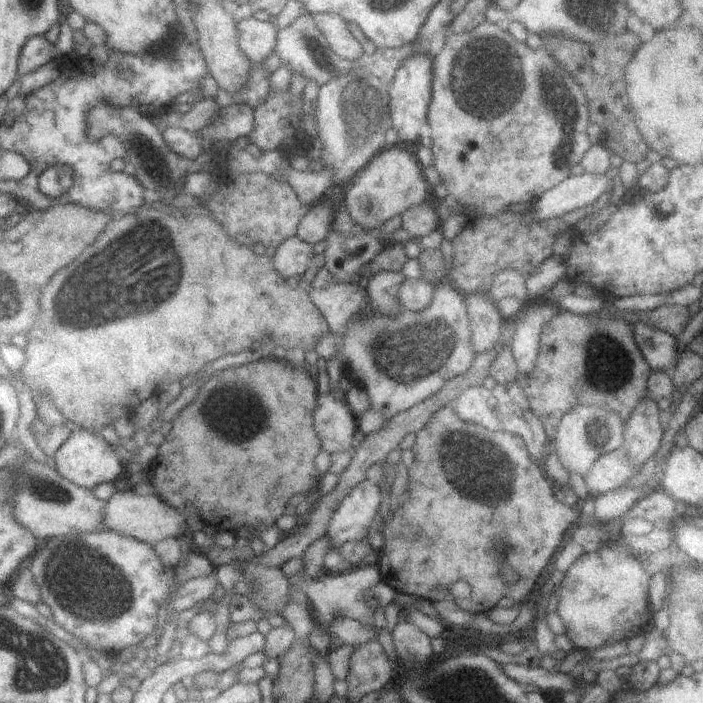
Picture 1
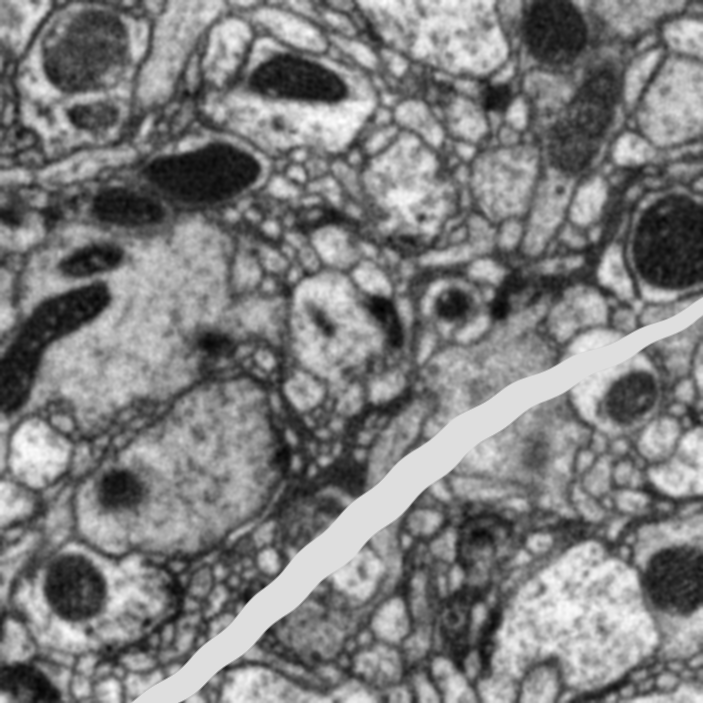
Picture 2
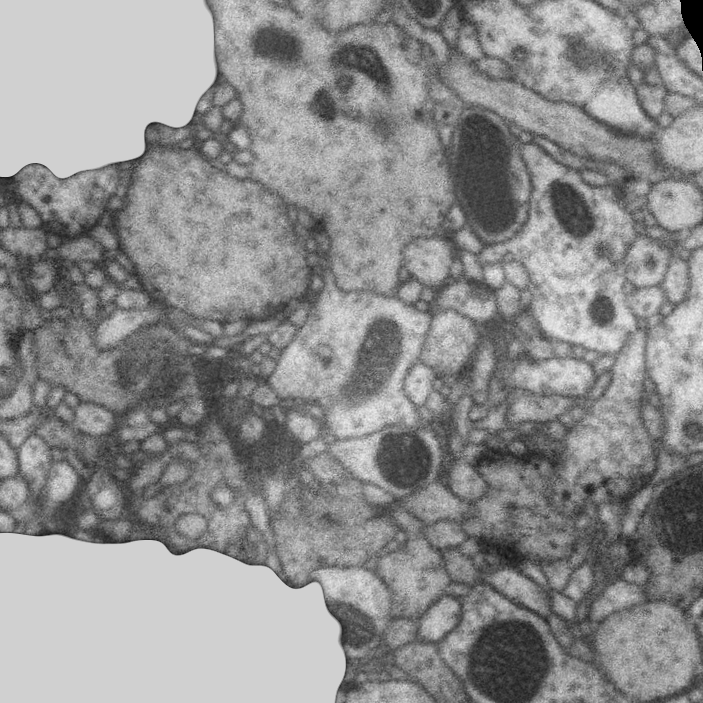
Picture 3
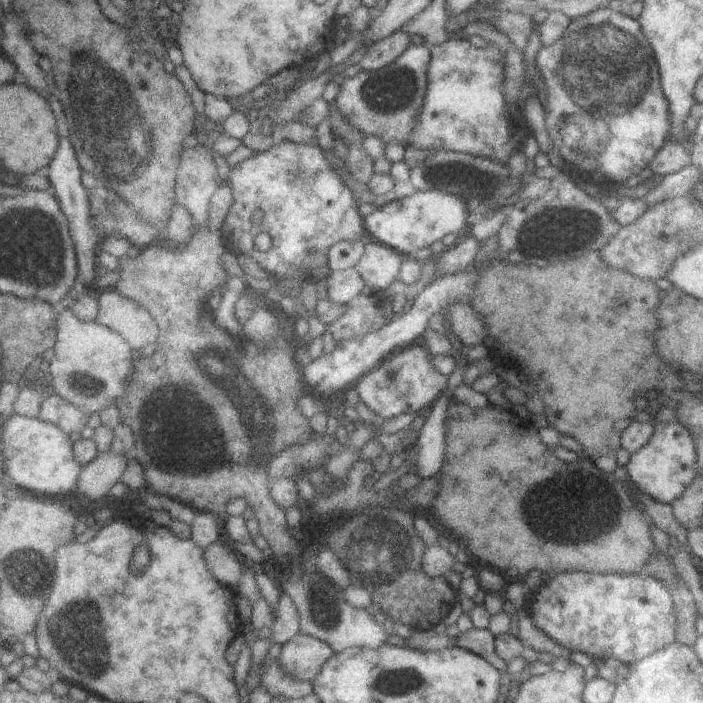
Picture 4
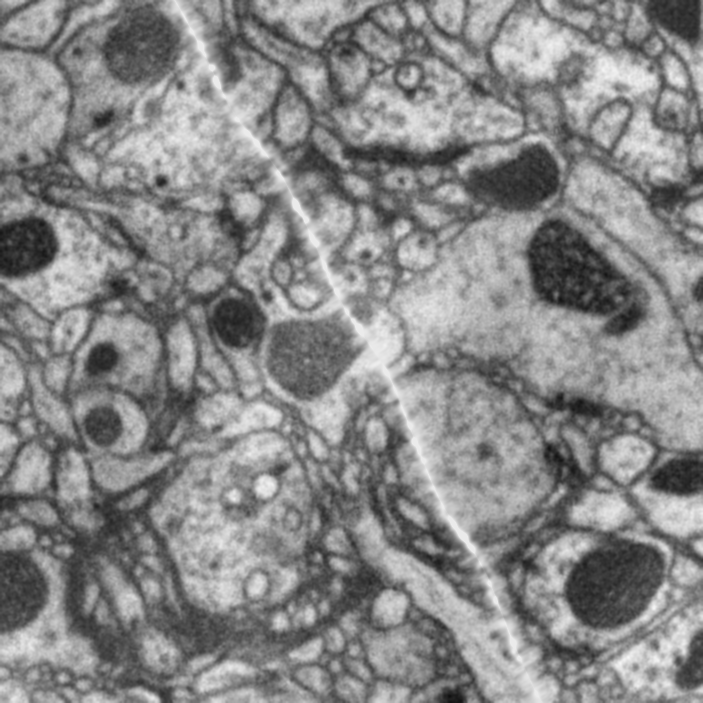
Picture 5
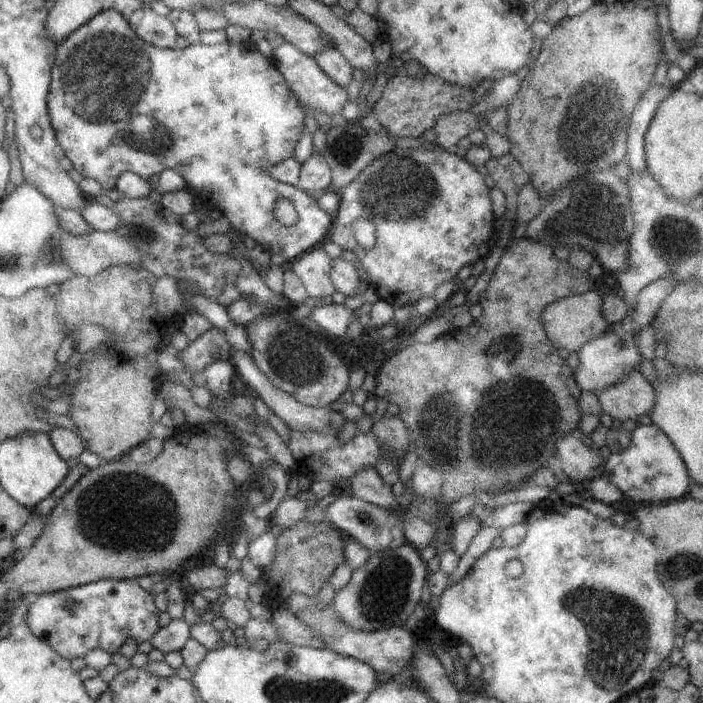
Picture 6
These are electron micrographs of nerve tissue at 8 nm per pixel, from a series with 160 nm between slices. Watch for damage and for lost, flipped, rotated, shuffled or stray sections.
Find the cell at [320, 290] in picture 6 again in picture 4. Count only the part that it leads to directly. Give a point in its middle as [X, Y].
[381, 266]

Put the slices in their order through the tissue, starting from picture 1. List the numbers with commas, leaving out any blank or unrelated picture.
1, 5, 3, 2, 4, 6

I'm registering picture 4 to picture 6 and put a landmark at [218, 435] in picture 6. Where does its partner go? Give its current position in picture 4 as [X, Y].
[484, 435]

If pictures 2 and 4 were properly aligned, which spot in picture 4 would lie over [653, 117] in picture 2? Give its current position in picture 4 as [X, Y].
[39, 131]

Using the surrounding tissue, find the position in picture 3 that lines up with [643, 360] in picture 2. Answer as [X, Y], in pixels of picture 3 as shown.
[396, 634]

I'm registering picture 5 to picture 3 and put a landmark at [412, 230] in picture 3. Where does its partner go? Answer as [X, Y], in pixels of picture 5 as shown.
[458, 264]

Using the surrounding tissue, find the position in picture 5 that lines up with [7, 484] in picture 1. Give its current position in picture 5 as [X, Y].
[691, 477]

